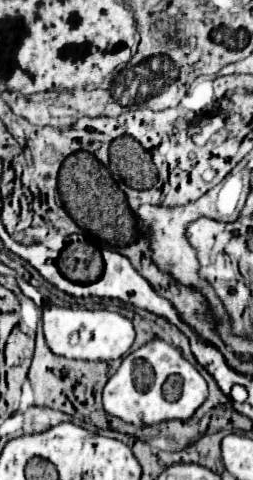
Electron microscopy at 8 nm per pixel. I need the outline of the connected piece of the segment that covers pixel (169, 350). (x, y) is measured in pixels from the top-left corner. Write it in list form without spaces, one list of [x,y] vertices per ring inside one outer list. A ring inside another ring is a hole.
[[[152,339],[144,343],[140,349],[134,353],[126,355],[122,359],[122,365],[118,371],[108,379],[104,387],[104,409],[106,413],[120,417],[126,423],[134,425],[156,425],[166,419],[188,419],[192,413],[204,403],[208,397],[208,385],[200,371],[188,363],[182,355],[182,351],[174,345],[168,345],[162,339]],[[178,373],[184,379],[184,389],[182,397],[178,401],[166,401],[162,395],[162,383],[166,381],[168,375]]]

